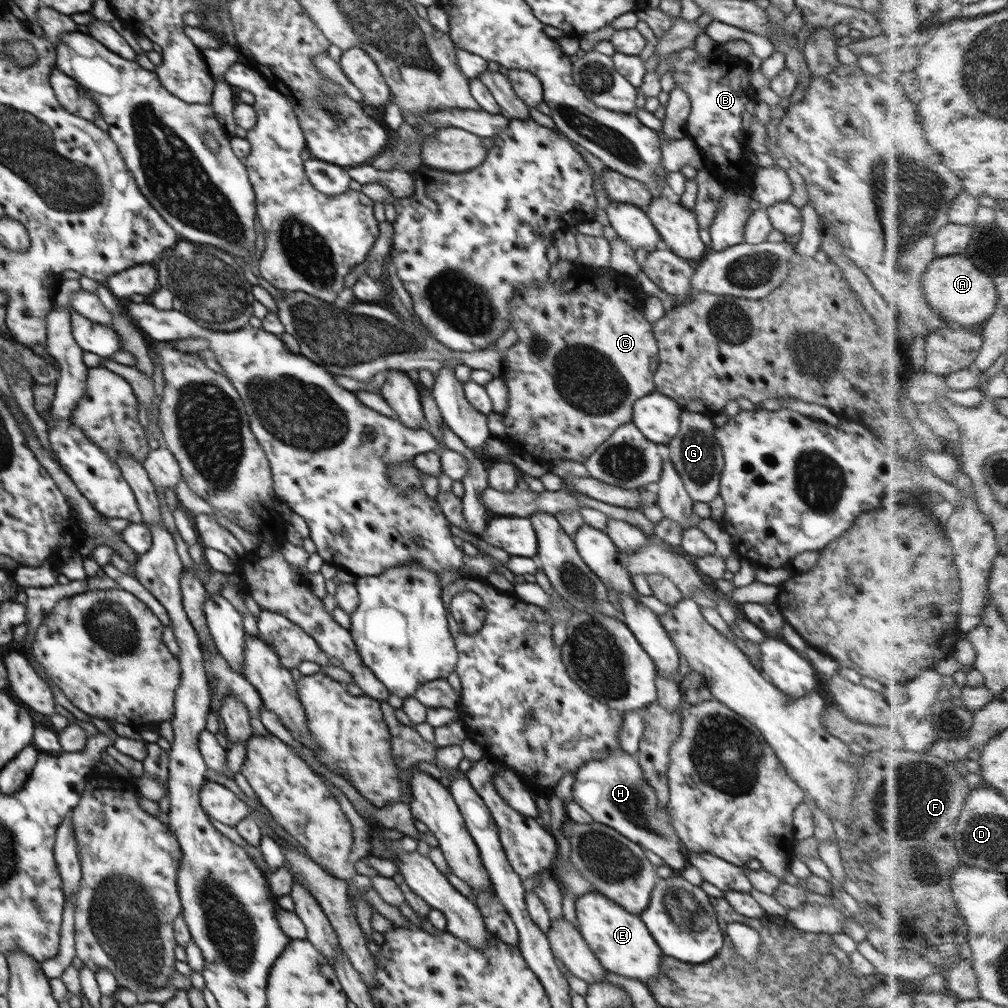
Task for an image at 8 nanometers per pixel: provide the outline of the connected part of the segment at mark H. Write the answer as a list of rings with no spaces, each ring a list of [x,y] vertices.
[[[619,750],[602,760],[589,760],[575,773],[573,800],[592,816],[593,820],[625,836],[628,840],[651,850],[675,872],[688,866],[684,848],[665,808],[659,808],[655,790],[645,779],[635,754]]]

